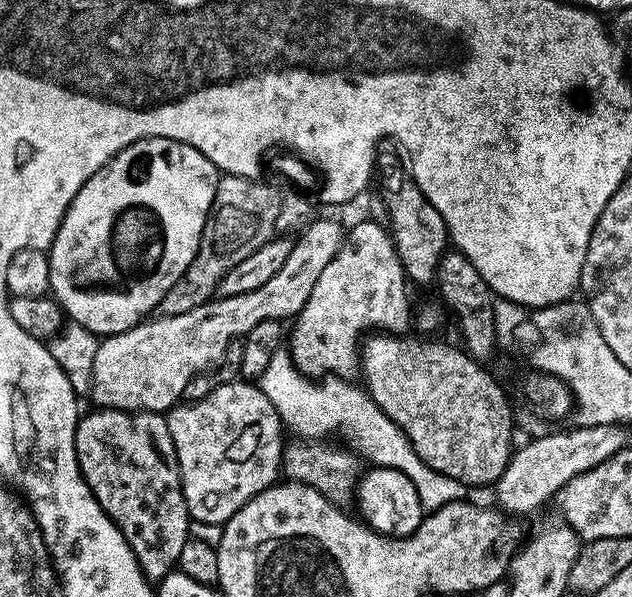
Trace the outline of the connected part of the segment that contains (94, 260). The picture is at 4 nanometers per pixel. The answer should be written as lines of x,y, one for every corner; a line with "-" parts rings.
142,137
137,143
122,149
112,161
98,169
81,187
81,191
77,191
77,195
69,203
61,227
57,231
49,250
51,293
55,300
59,302
60,307
63,308
64,314
74,324
80,325
96,335
110,335
132,329
134,325
139,324
148,315
154,314
159,308
161,299
165,299
165,291
169,291
169,287
173,287
173,283
177,283
177,279
181,279
181,275
187,270
189,263
193,263
193,259
197,255
201,231
207,222
220,176
221,174
216,169
215,164
209,159
205,159
205,155
201,155
201,151
197,151
192,145
164,137

